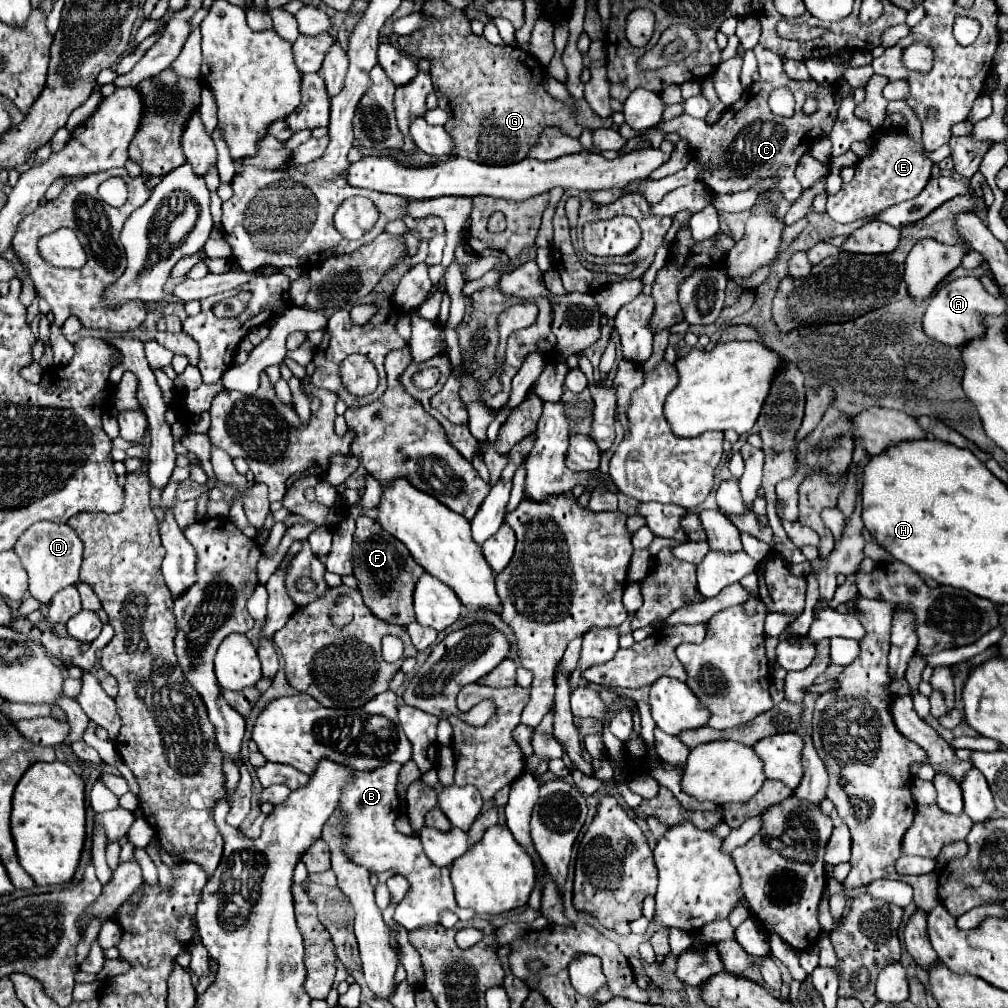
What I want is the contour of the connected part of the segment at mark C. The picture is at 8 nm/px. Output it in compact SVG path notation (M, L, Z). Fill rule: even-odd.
M757 44L753 52L759 62L761 78L755 84L751 84L743 92L741 100L737 100L735 106L729 106L715 124L707 124L705 120L697 120L697 118L691 118L689 114L681 114L671 122L659 124L659 128L663 128L665 132L677 132L679 136L687 138L691 146L697 148L691 156L709 166L709 170L703 172L703 184L709 186L713 194L733 194L733 192L751 188L763 178L777 176L779 178L777 190L787 200L793 202L803 192L801 184L795 178L795 166L813 140L817 140L821 135L830 134L837 118L843 92L839 90L837 84L817 84L815 80L809 80L809 82L789 80L787 74L783 72L783 60L779 54L767 50L761 44ZM781 86L789 86L791 92L795 94L797 106L795 106L793 118L781 118L769 110L769 104L767 104L769 92ZM807 94L813 94L819 104L817 112L811 116L803 114L801 110Z

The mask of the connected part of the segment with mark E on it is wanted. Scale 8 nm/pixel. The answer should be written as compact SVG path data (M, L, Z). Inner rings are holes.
M879 130L873 152L857 162L855 176L849 184L843 184L835 196L827 200L827 214L835 222L855 222L871 218L885 208L915 198L931 178L933 162L923 156L923 144L915 144L905 130Z

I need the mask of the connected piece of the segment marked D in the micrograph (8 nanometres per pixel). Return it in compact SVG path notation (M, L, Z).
M33 524L27 532L19 536L15 552L19 554L29 574L29 594L43 606L51 604L53 596L59 590L73 586L79 580L83 544L69 524Z

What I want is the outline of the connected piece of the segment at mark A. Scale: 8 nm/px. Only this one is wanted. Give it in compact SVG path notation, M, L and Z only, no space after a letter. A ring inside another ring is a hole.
M957 278L949 284L939 286L939 290L929 298L929 308L923 316L923 330L927 336L947 344L947 346L965 346L975 338L985 336L983 318L1005 314L1007 304L991 296L977 278Z

